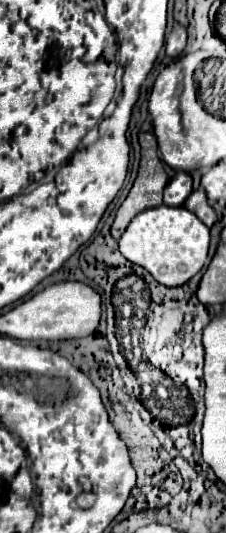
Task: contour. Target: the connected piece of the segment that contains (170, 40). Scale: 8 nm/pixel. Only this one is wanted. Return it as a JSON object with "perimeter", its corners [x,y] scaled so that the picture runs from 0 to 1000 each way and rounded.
{"perimeter":[[[779,43],[770,54],[735,66],[735,103],[743,107],[788,107],[823,88],[823,73],[832,73],[823,51]]]}

